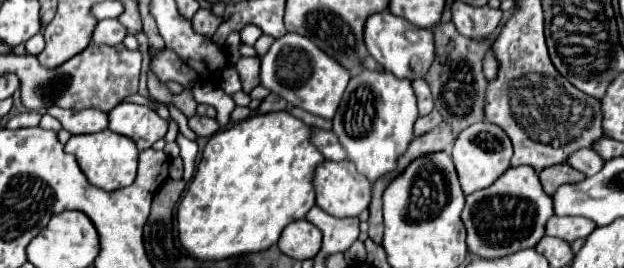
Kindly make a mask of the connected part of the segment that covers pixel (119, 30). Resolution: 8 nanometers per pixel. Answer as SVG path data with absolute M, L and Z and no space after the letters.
M104 19L98 21L94 33L92 33L92 43L94 45L118 45L126 37L126 29L118 23L118 19Z

